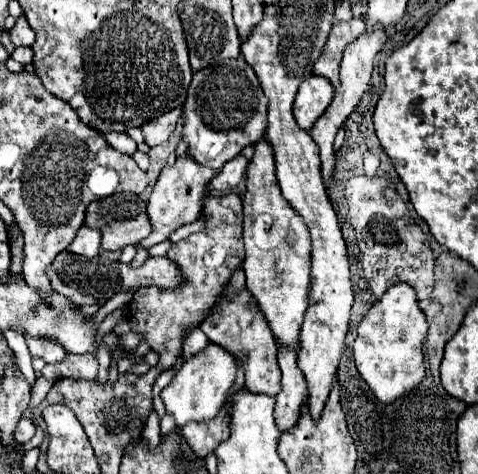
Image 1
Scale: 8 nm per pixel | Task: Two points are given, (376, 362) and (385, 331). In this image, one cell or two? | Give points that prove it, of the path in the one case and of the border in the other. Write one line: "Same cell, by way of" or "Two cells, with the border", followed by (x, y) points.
Same cell, by way of (386, 349)

